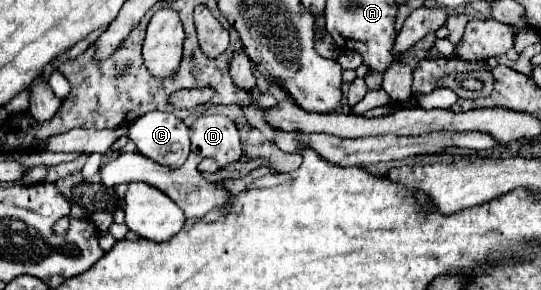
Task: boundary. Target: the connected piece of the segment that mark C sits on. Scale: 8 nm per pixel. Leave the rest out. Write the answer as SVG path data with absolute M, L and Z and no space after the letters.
M143 114L129 126L129 138L141 154L163 166L179 168L189 156L189 130L175 114Z

